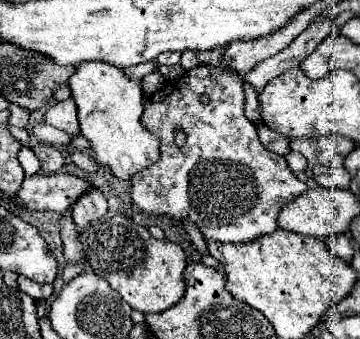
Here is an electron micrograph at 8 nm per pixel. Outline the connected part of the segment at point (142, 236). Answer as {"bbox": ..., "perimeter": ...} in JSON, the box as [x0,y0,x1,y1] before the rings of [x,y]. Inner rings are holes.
{"bbox":[88,216,186,314],"perimeter":[[[112,216],[102,220],[88,234],[88,258],[96,274],[102,274],[112,288],[134,308],[144,314],[164,312],[184,296],[184,268],[186,254],[180,244],[170,240],[156,240],[148,230],[126,216]],[[130,226],[130,228],[126,228]]]}

